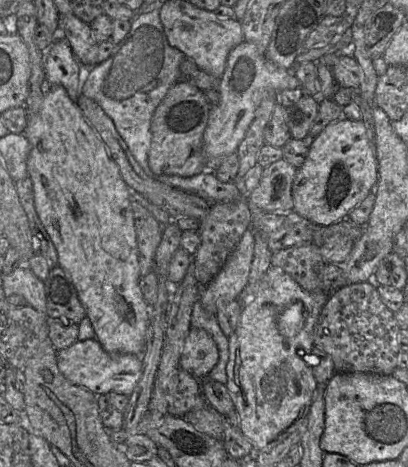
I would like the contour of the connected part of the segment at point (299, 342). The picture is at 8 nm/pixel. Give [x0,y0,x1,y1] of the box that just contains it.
[225,265,330,451]

